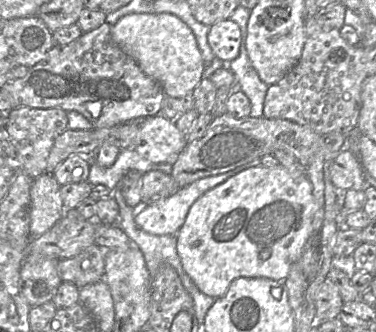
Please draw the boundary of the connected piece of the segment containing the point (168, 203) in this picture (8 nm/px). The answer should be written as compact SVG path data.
M255 159L226 173L200 178L156 203L146 205L141 201L132 207L135 209L135 222L142 230L153 235L176 235L192 204L200 196L241 171L260 166L260 161Z

